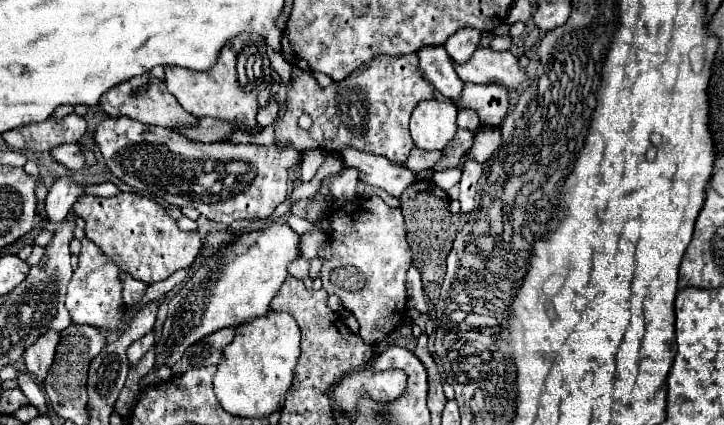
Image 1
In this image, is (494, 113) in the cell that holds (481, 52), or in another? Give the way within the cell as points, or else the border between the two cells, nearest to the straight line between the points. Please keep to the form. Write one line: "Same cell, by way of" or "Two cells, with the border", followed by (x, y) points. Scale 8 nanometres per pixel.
Two cells, with the border (465, 82), (474, 82), (475, 84), (500, 84), (506, 87), (510, 92)

